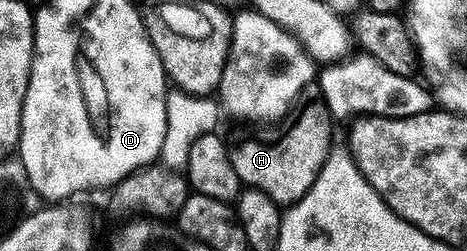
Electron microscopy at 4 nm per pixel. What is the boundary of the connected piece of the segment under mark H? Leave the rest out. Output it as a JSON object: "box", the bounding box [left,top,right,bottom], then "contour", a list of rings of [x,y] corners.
{"box":[228,101,333,208],"contour":[[[320,101],[300,106],[274,121],[270,130],[241,134],[234,142],[228,143],[231,165],[242,184],[271,196],[271,200],[285,208],[298,202],[309,191],[311,184],[315,184],[315,176],[319,176],[331,149],[329,137],[333,130],[329,127],[329,109]]]}

